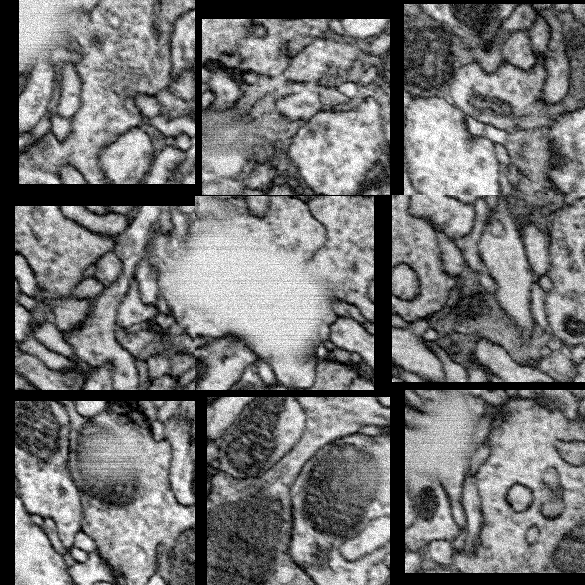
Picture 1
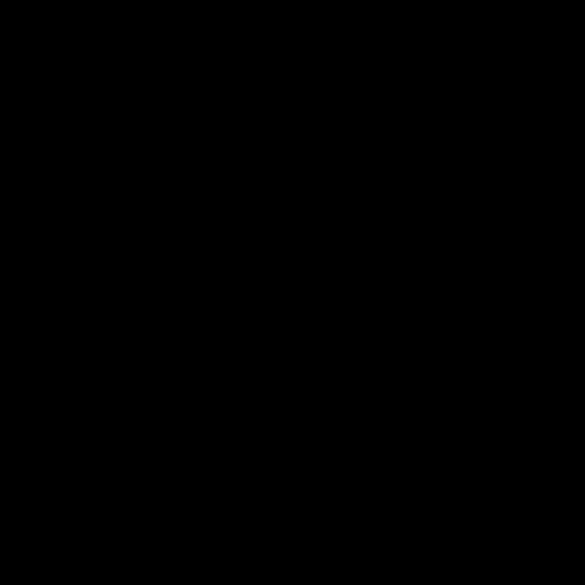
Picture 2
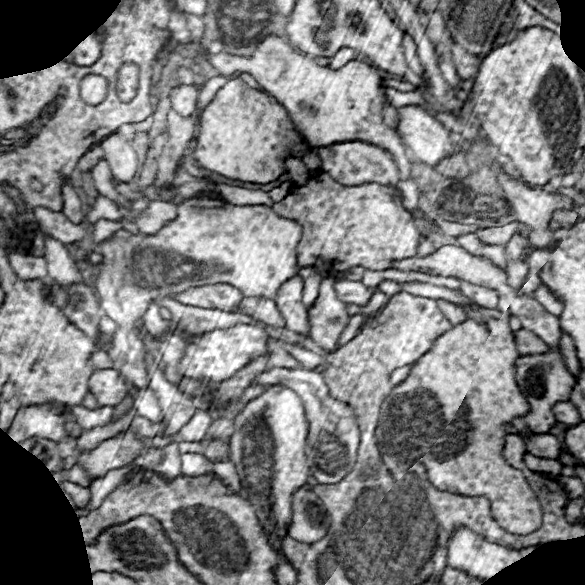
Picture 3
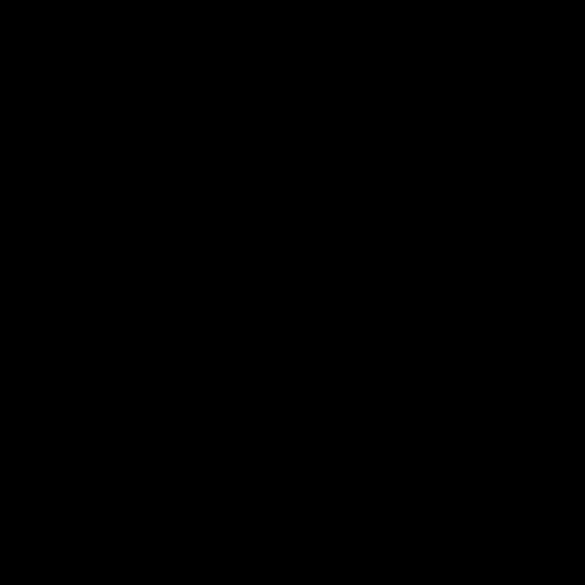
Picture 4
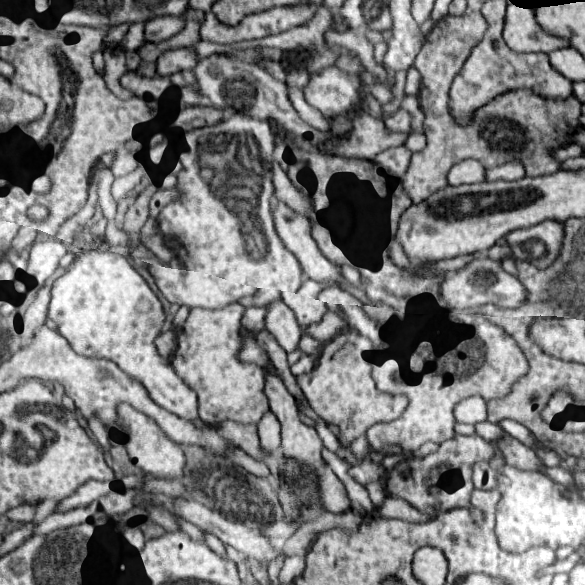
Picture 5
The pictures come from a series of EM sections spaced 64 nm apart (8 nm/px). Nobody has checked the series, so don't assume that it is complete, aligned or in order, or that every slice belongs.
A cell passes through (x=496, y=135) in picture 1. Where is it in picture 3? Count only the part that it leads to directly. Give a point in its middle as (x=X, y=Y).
(x=343, y=55)

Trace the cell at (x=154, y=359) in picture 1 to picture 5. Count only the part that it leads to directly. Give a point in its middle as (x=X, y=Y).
(x=395, y=160)

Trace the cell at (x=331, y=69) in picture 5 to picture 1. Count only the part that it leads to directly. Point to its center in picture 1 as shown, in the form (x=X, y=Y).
(x=108, y=270)

